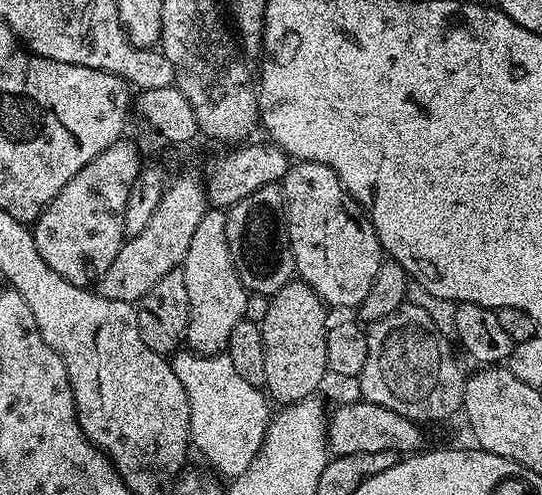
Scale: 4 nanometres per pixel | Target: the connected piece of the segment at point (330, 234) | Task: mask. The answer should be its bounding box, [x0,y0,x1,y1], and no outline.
[281,161,385,311]

